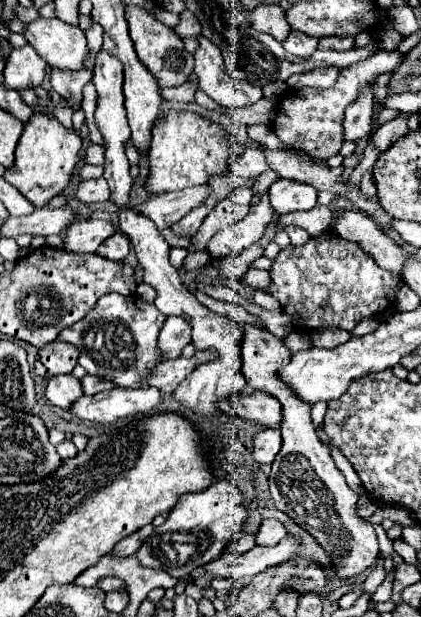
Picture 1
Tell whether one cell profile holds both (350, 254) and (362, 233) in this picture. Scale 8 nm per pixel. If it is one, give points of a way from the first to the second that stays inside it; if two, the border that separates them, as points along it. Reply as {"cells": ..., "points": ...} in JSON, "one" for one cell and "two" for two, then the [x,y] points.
{"cells":"two","points":[[333,230],[334,233],[338,234],[339,238],[361,246],[371,258],[374,258],[374,261],[382,269],[401,273]]}

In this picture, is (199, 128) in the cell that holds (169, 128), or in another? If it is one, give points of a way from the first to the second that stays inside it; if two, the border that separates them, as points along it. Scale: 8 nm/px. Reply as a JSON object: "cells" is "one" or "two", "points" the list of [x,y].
{"cells":"one","points":[[181,135]]}

